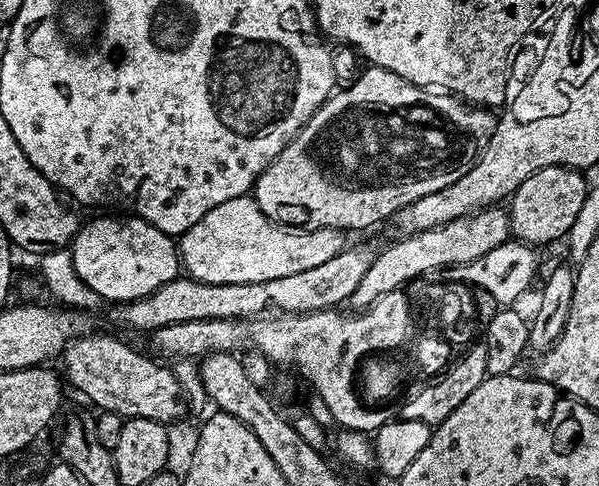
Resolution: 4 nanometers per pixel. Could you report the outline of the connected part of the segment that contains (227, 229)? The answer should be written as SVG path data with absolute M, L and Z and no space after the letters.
M253 196L228 199L220 207L212 207L200 223L180 238L180 261L185 272L196 281L212 283L264 283L296 271L309 271L319 263L332 259L347 248L341 229L304 229L279 225L260 211Z

